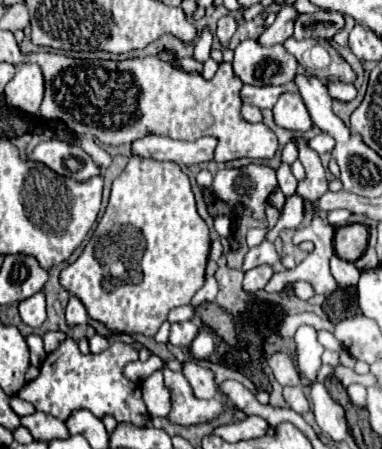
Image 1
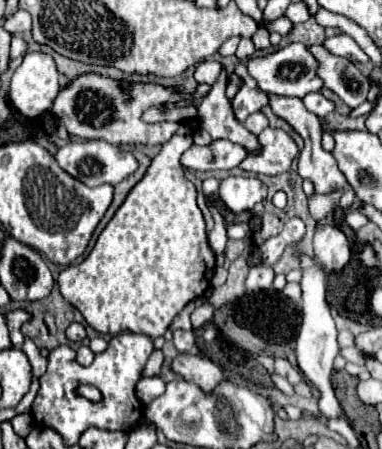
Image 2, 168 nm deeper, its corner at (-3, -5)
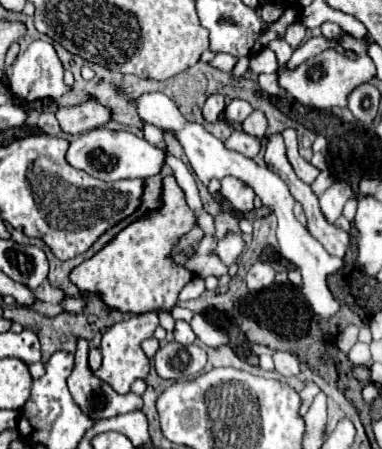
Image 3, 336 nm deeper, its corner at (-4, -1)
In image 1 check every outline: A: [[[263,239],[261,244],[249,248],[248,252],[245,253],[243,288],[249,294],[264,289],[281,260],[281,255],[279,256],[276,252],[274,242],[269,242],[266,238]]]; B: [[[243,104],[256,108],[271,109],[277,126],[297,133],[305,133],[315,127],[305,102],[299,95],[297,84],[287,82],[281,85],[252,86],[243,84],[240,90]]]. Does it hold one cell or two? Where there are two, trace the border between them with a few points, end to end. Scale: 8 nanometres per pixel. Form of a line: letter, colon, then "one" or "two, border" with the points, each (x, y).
A: two, border (274, 267), (268, 263), (261, 263), (245, 271)
B: two, border (298, 94), (284, 92), (272, 108)

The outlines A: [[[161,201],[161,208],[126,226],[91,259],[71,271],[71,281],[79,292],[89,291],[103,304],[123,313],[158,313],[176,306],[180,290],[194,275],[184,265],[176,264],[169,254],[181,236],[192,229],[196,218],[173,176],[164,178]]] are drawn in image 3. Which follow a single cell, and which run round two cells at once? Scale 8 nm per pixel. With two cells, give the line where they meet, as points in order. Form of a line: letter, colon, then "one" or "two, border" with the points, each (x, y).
A: one

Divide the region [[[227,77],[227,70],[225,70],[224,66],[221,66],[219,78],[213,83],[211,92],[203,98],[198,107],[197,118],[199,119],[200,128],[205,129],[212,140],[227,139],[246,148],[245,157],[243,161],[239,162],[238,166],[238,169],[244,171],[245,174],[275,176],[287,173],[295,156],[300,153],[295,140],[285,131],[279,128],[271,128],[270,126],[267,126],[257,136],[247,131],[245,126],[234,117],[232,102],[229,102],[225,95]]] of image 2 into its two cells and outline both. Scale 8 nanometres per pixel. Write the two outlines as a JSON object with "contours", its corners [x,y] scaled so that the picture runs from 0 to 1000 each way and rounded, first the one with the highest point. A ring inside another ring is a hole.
{"contours":[[[[579,147],[573,174],[518,238],[524,285],[537,287],[555,312],[594,310],[673,341],[681,334],[673,303],[647,292],[613,261],[607,227],[599,227],[589,212],[594,171],[594,156]]],[[[699,281],[673,301],[681,334],[662,341],[644,332],[636,359],[626,361],[623,376],[641,388],[686,388],[702,392],[751,385],[764,361],[785,341],[772,312],[730,285]]]]}

